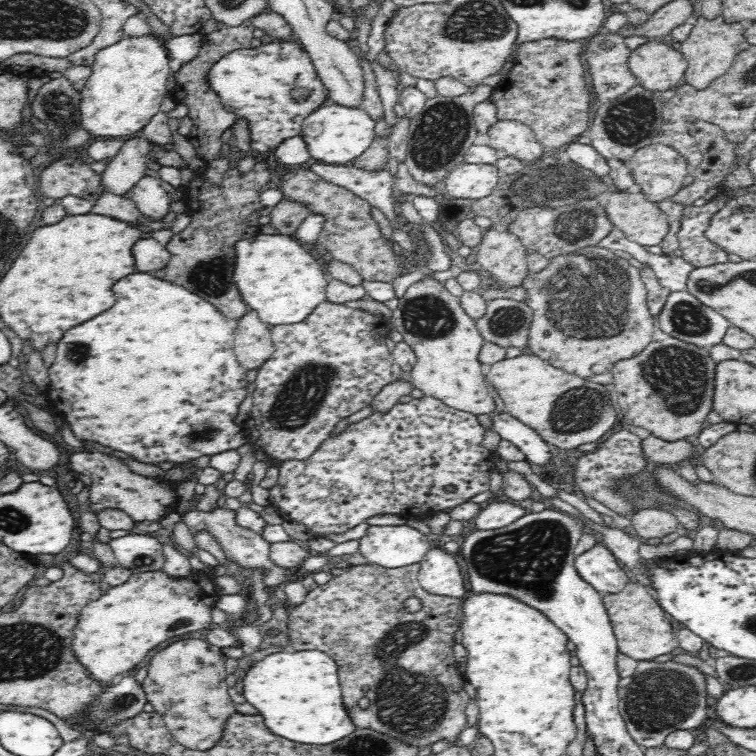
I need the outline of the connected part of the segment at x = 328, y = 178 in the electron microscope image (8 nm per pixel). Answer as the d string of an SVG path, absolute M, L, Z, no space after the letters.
M319 161L310 168L326 182L342 186L369 202L372 207L379 208L389 220L392 230L395 227L402 227L400 217L394 213L392 186L395 186L395 181L388 169L368 171L352 164L334 165Z

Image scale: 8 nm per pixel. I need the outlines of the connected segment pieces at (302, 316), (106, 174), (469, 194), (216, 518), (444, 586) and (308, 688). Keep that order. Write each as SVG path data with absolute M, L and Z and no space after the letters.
M258 232L253 237L236 241L234 252L236 252L236 262L234 262L236 270L232 279L236 282L244 302L258 312L262 323L278 326L304 322L321 302L327 300L326 291L330 277L323 266L312 258L312 252L304 250L294 236Z
M143 136L124 139L118 154L106 161L106 168L101 173L105 190L123 196L134 188L149 173L146 165L155 149L152 142Z
M460 164L443 180L445 195L462 200L490 196L500 179L500 173L495 164Z
M215 506L215 509L210 511L200 511L193 509L188 511L183 516L184 524L189 528L190 532L194 536L197 532L207 530L214 536L221 544L221 548L224 551L225 556L228 560L232 560L241 564L244 568L252 568L254 571L256 568L261 570L267 570L266 576L263 578L262 584L266 584L266 588L274 588L278 584L288 582L286 579L288 576L293 576L295 579L296 575L292 574L290 568L280 568L276 566L270 558L270 542L264 540L264 537L260 533L252 532L249 528L244 528L235 521L235 510L230 510L227 507L220 508Z
M431 548L419 562L418 580L429 594L463 600L468 592L460 566L446 549Z
M292 649L272 653L251 665L243 677L242 696L262 716L274 734L302 745L327 745L356 730L342 704L337 662L320 650Z

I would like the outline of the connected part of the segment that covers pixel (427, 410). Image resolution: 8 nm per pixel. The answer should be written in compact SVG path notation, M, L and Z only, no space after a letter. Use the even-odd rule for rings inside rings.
M428 396L395 404L386 414L373 412L359 422L348 424L339 435L326 438L308 459L283 461L278 468L276 486L268 490L269 504L277 506L286 520L304 524L307 530L317 534L342 534L378 514L425 519L464 504L489 489L494 468L493 454L482 446L485 428L476 417ZM446 486L454 486L455 490L450 492Z

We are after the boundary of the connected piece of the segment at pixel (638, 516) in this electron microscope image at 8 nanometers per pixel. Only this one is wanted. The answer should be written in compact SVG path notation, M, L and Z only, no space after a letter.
M647 508L632 513L630 518L636 534L642 538L662 538L674 531L681 531L679 520L666 509Z

